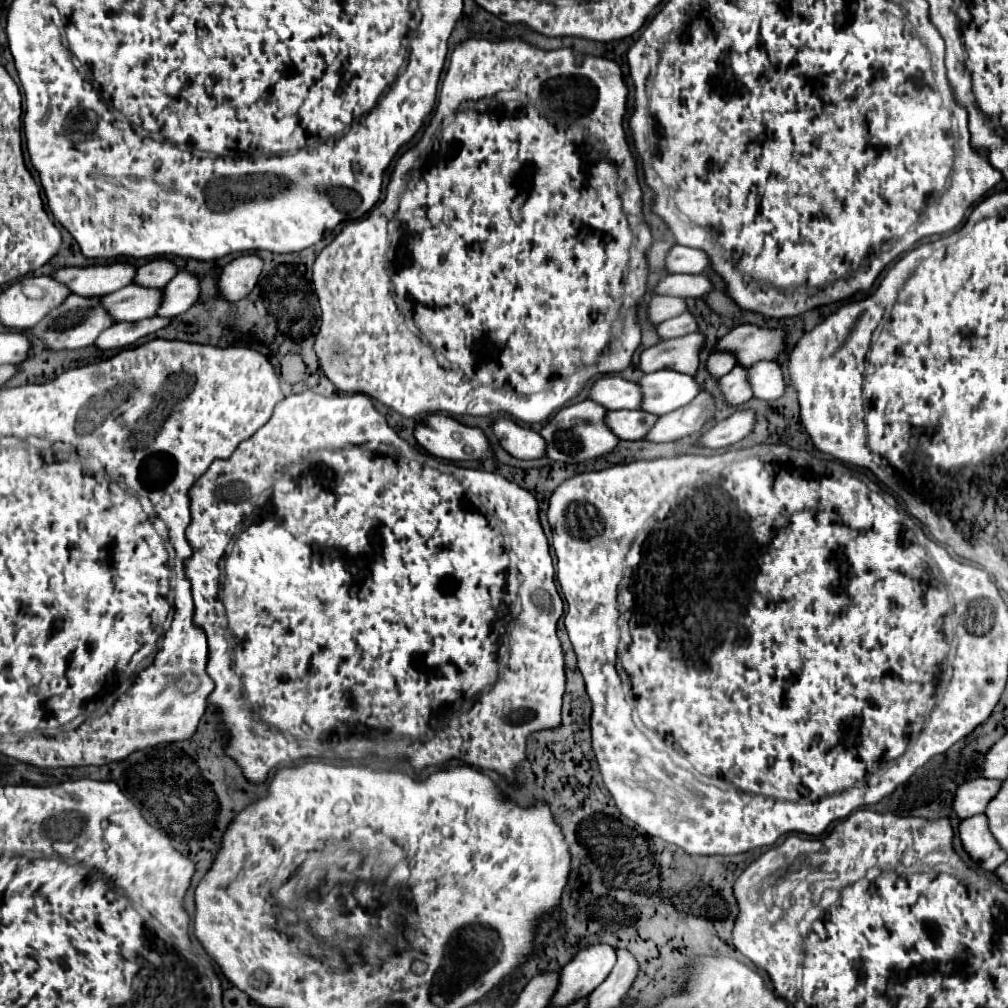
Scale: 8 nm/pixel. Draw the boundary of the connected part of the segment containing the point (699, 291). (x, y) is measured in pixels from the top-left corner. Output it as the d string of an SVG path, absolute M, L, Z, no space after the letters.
M663 275L655 285L655 295L671 295L671 297L703 297L711 291L711 283L705 275Z

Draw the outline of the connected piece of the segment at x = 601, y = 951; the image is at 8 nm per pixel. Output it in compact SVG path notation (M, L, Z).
M591 945L581 949L561 971L557 991L549 999L549 1007L565 1007L587 997L611 973L617 953L609 945Z

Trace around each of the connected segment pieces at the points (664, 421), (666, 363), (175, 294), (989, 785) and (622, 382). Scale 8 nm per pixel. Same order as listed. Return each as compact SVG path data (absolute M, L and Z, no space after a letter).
M701 391L689 405L657 417L653 431L649 431L643 439L651 443L677 441L685 435L699 431L707 423L707 419L713 415L713 411L715 411L715 405L711 395L707 391Z
M689 333L685 337L659 341L639 355L639 371L653 373L661 369L673 369L679 373L695 375L699 365L699 351L703 345L701 333Z
M179 271L169 285L165 285L161 295L161 305L157 309L157 317L175 319L177 315L185 313L199 297L199 281L193 273Z
M973 779L973 781L961 783L953 799L955 815L959 819L967 819L971 815L983 813L987 803L999 791L999 787L1001 787L1001 781L993 781L993 779Z
M619 375L597 379L589 389L589 399L605 409L641 409L639 387Z

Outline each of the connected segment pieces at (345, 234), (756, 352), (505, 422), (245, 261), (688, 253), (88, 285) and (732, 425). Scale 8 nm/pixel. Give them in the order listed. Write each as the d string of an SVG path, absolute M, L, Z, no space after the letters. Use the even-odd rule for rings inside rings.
M467 39L467 41L463 41L463 43L459 43L459 45L457 45L457 47L455 47L455 51L453 51L453 53L451 53L451 59L449 59L449 67L447 67L447 73L445 73L445 79L443 79L443 81L442 81L442 84L441 84L441 91L439 91L439 105L437 105L437 111L435 111L435 115L433 115L433 119L431 119L431 125L429 125L429 127L427 127L427 129L437 129L437 125L441 125L441 121L443 121L443 119L445 119L445 117L449 117L449 113L454 113L454 115L453 115L453 118L452 118L452 122L451 122L451 125L447 125L447 127L443 127L443 129L441 129L441 131L439 131L439 133L437 133L437 135L435 135L435 137L433 137L433 143L431 143L431 145L429 145L429 147L431 147L431 149L427 149L427 151L429 151L429 153L427 153L427 155L423 155L423 157L421 157L421 155L419 155L419 154L418 154L418 152L417 152L417 151L416 151L416 148L415 148L415 147L412 147L412 148L409 148L409 149L407 149L407 150L406 150L406 151L405 151L405 152L407 152L407 153L403 153L403 154L402 154L402 155L401 155L401 156L400 156L400 157L399 157L399 158L398 158L398 159L397 159L397 160L396 160L396 162L395 162L395 165L394 165L394 167L393 167L393 169L392 169L392 172L391 172L391 174L390 174L390 179L389 179L389 180L390 180L390 181L389 181L389 182L388 182L388 184L387 184L387 197L385 197L385 201L383 201L383 203L379 203L379 205L377 205L377 207L375 207L375 209L373 209L373 211L371 211L371 215L369 215L369 217L365 217L365 219L359 219L359 221L347 221L347 223L345 223L345 227L343 227L343 231L341 231L341 233L339 233L339 235L337 235L337 237L335 237L335 239L333 239L333 241L331 241L331 243L329 243L329 245L327 245L327 247L325 247L325 249L323 249L323 251L321 251L321 253L319 253L319 257L317 257L317 259L315 259L315 265L313 265L313 291L315 291L315 295L317 295L317 297L319 297L319 305L321 305L321 311L323 311L323 315L321 315L321 333L319 333L319 341L317 341L317 357L319 357L319 363L321 363L321 369L323 369L323 373L325 373L325 377L327 377L327 379L329 379L329 381L331 381L331 383L333 383L333 385L335 385L335 387L337 387L337 389L339 389L339 391L345 391L345 393L365 393L365 395L369 395L369 397L373 397L373 399L379 399L379 401L381 401L381 403L383 403L383 405L387 405L387 407L391 407L391 409L395 409L395 411L397 411L397 413L401 413L401 415L405 415L405 417L419 417L419 415L425 415L425 413L437 413L437 411L445 411L445 413L449 413L449 415L463 415L463 413L469 413L469 415L491 415L491 413L507 413L507 415L513 415L513 417L515 417L515 419L521 419L521 421L525 421L525 423L535 423L535 421L539 421L539 423L541 423L541 421L547 421L547 419L549 419L549 415L551 415L551 413L555 413L555 411L557 411L557 409L559 409L559 407L563 407L563 405L565 405L565 403L567 403L567 401L569 401L569 399L571 399L571 397L575 397L575 395L577 395L577 394L578 394L578 393L579 393L579 392L580 392L580 390L581 390L581 389L582 389L582 388L583 388L583 387L584 387L584 385L585 385L585 381L589 381L589 379L591 379L591 378L592 378L592 377L594 377L594 376L596 376L596 375L597 375L597 374L598 374L598 375L599 375L599 367L597 367L597 359L599 359L599 355L601 355L601 353L603 353L603 351L605 351L605 347L607 347L607 345L609 345L609 341L613 341L613 329L617 329L617 319L619 319L619 313L623 313L623 311L621 311L621 309L631 309L631 307L635 307L635 321L637 321L637 325L639 325L639 345L637 345L637 349L638 349L638 347L639 347L639 346L640 346L640 344L641 344L641 325L640 325L640 322L639 322L639 320L638 320L638 318L637 318L637 306L638 306L638 303L639 303L639 301L640 301L640 299L641 299L641 297L643 297L643 293L645 293L645 289L647 289L647 285L645 285L645 279L647 279L647 263L645 263L645 249L647 249L647 247L649 247L649 245L651 245L651 241L653 241L653 237L651 237L651 231L649 231L649 227L647 227L647 225L645 225L645 221L643 221L643 215L641 215L641 189L639 189L639 187L637 187L637 171L636 171L636 158L634 158L634 157L632 157L632 156L634 156L634 154L633 154L633 152L632 152L632 151L629 151L629 147L627 147L627 137L625 137L625 131L623 131L623 127L619 127L619 125L623 125L623 115L625 115L625 103L627 103L627 85L625 85L625 81L623 81L623 73L621 73L621 69L619 69L619 65L617 65L617 63L615 63L615 61L609 61L609 59L603 59L603 57L593 57L593 55L587 55L587 57L585 57L585 59L583 59L583 61L581 61L581 63L579 63L579 65L577 65L577 63L575 63L575 57L573 57L573 53L571 53L571 49L557 49L557 51L541 51L541 49L537 49L537 47L533 47L533 45L529 45L529 43L525 43L525 41L521 41L521 39L515 39L515 41L511 41L511 39L505 39L505 41L487 41L487 39ZM549 83L551 83L551 85L557 85L557 89L543 89L543 85L549 85ZM511 89L519 89L519 90L520 90L520 91L521 91L521 93L525 93L525 95L527 95L527 97L529 97L529 99L531 99L531 101L537 101L537 97L541 97L541 101L545 101L545 107L547 107L547 109L549 109L549 113L553 113L553 115L567 115L567 117L573 117L573 115L571 115L571 107L573 107L573 109L575 109L575 117L577 117L577 120L575 120L575 121L574 121L574 122L572 122L572 124L569 124L569 123L568 123L568 122L565 122L565 121L563 121L563 122L560 122L560 123L559 123L559 122L558 122L558 123L555 123L555 125L553 125L553 123L549 123L549 119L547 119L547 117L543 117L543 115L541 115L541 113L533 113L533 115L515 115L515 111L513 111L513 115L509 115L509 113L507 113L507 111L489 111L489 109L481 109L481 107L477 107L477 105L471 105L471 107L467 107L467 103L471 103L471 101L479 101L479 99L483 99L483 97L491 97L491 95L497 95L497 93L499 93L499 91L511 91ZM617 169L621 169L621 201L623 201L623 205L625 205L625 213L629 213L629 223L627 223L627 217L625 217L625 213L623 213L623 211L621 211L621 201L619 201L619 197L617 197ZM391 217L393 217L393 219L392 219L392 220L395 220L395 221L396 221L396 220L397 220L397 221L400 221L400 222L401 222L401 223L403 223L403 235L401 235L401 233L399 233L399 232L400 232L400 228L389 228L389 234L388 234L388 237L389 237L389 236L394 236L394 237L395 237L395 239L394 239L394 243L395 243L395 244L396 244L396 243L397 243L397 245L391 245L391 247L389 247L389 245L387 245L387 223L389 223L389 221L392 221L392 220L391 220Z
M739 325L733 327L727 335L723 335L713 353L725 351L737 357L737 365L753 365L763 359L775 359L783 349L783 331L777 329L759 329L757 325Z
M507 417L495 419L491 429L499 445L515 459L539 459L545 455L545 441L533 429L523 429Z
M239 255L227 263L217 279L217 297L235 303L245 299L255 287L263 269L263 261L257 255Z
M673 245L665 257L667 273L701 273L701 269L709 267L709 259L703 251Z
M113 263L113 265L91 265L91 267L63 267L63 269L55 269L51 277L55 281L65 283L71 293L77 293L81 297L103 297L105 293L113 293L129 285L133 281L133 271L135 271L133 265Z
M735 411L725 421L719 421L711 429L707 429L697 439L695 445L707 447L707 449L721 449L721 447L733 445L753 429L753 423L755 423L753 411Z

